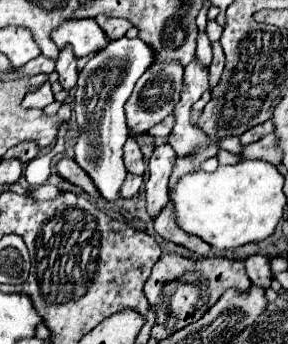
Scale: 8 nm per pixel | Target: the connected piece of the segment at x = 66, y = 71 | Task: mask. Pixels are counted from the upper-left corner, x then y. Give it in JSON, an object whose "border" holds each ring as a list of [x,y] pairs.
{"border":[[[65,46],[59,52],[55,72],[59,74],[59,82],[63,84],[65,90],[71,90],[77,82],[77,64],[75,64],[75,54],[71,54],[71,46]]]}

